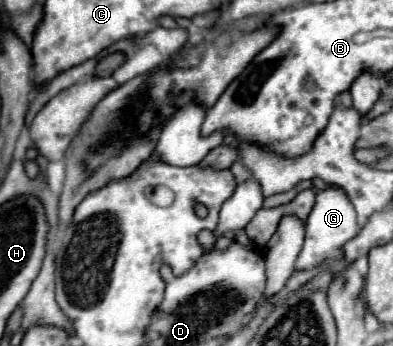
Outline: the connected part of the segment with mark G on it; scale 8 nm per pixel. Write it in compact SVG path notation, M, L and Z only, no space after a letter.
M324 187L316 193L316 203L308 215L306 221L306 241L304 247L296 259L296 269L306 269L306 267L316 267L316 265L328 265L320 275L324 273L338 273L344 269L344 265L338 265L336 261L340 259L340 249L346 241L356 237L360 231L356 223L356 209L350 201L350 197L336 187Z

